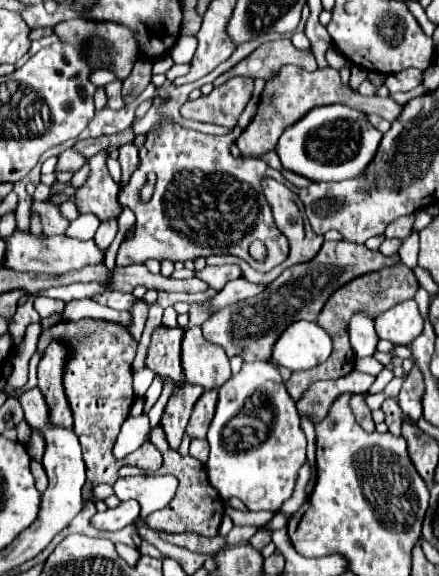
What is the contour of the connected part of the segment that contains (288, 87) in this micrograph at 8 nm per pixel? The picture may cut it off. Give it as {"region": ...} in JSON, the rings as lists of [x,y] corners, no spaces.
{"region":[[[282,66],[276,76],[266,80],[266,86],[264,86],[262,96],[260,96],[258,112],[252,118],[252,122],[248,124],[248,128],[242,132],[242,136],[236,140],[236,146],[240,150],[240,158],[260,158],[262,154],[274,150],[278,144],[278,138],[282,136],[282,132],[286,128],[294,126],[310,110],[314,110],[318,106],[326,106],[326,104],[344,104],[344,106],[360,110],[362,114],[378,114],[388,122],[392,122],[402,108],[392,98],[360,96],[358,92],[344,86],[340,80],[340,72],[330,68],[330,66],[318,68],[314,72],[308,72],[308,70],[298,68],[298,66]]]}

